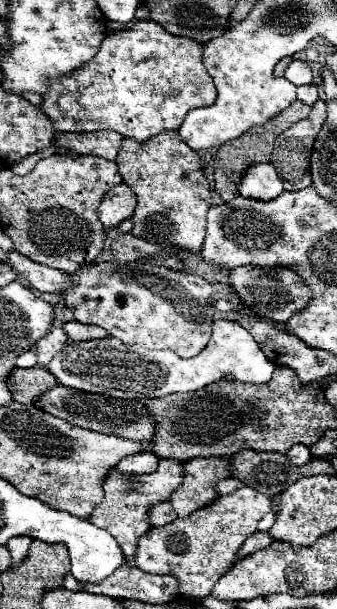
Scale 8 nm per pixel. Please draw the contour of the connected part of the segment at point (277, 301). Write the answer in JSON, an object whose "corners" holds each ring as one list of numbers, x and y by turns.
{"corners":[[237,267,229,271,229,281,233,291,239,295,241,303,249,307,257,317,265,317,275,323,287,323,293,313,303,309,311,299,311,291,303,285,303,279,285,267,261,269,261,267]]}

